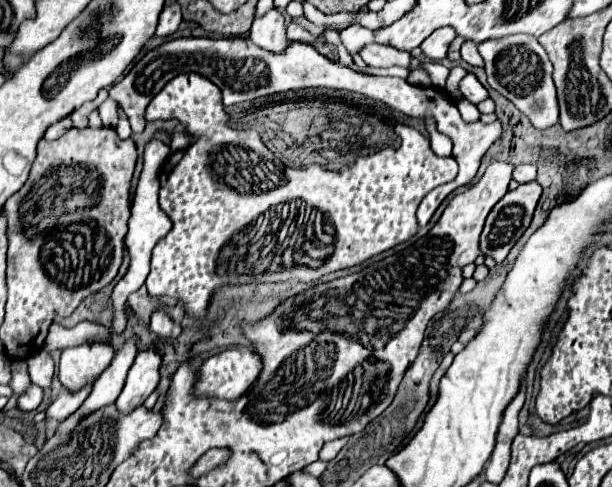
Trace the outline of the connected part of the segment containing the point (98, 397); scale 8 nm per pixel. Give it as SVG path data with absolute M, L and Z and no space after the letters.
M134 338L126 340L124 346L116 352L116 356L112 358L110 366L96 378L94 386L92 386L92 392L90 396L86 398L86 402L72 414L68 416L60 428L60 430L72 430L72 426L76 426L76 418L84 418L84 414L90 414L92 410L98 410L102 406L108 406L110 402L116 402L118 394L122 392L122 386L124 386L124 380L126 380L126 374L136 358L136 342Z

